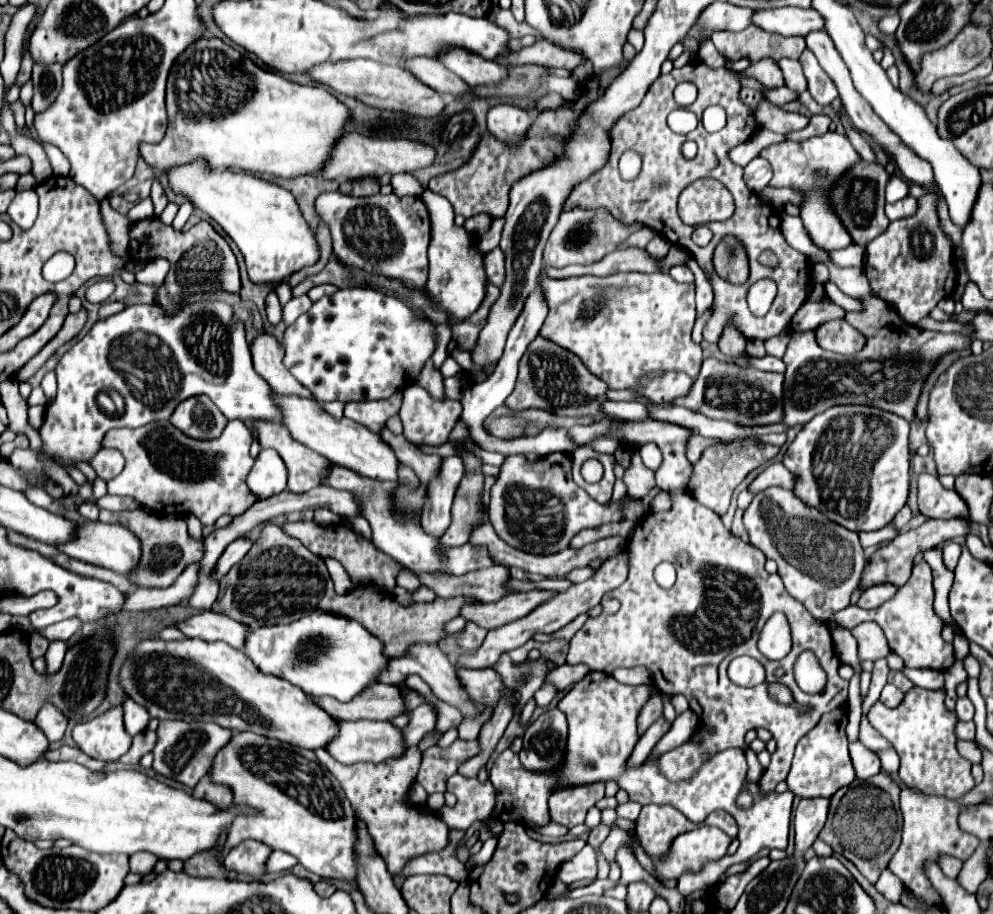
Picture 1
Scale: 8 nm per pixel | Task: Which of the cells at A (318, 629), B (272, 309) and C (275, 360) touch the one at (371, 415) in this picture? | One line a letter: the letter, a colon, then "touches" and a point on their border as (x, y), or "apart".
A: apart
B: apart
C: apart

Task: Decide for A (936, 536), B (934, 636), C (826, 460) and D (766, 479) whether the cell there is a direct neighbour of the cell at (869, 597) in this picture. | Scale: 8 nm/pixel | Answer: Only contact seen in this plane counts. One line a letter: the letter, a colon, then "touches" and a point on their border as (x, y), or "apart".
A: touches (882, 583)
B: touches (881, 604)
C: apart
D: apart

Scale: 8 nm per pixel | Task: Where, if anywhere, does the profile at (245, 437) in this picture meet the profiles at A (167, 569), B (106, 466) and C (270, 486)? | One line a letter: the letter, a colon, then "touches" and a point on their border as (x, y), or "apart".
A: touches (150, 510)
B: touches (123, 457)
C: touches (247, 482)

